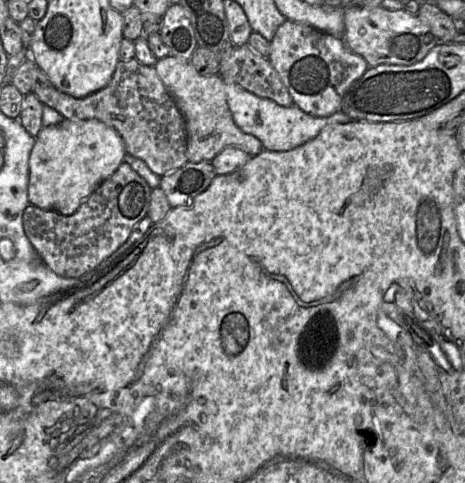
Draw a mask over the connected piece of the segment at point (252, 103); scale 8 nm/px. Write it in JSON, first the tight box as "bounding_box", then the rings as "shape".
{"bounding_box":[225,83,352,150],"shape":[[[225,83],[225,93],[235,124],[244,133],[251,134],[259,139],[264,150],[291,150],[316,137],[329,124],[352,121],[350,117],[341,111],[329,116],[317,117],[304,112],[294,104],[281,106],[270,99],[256,96],[234,84]]]}

